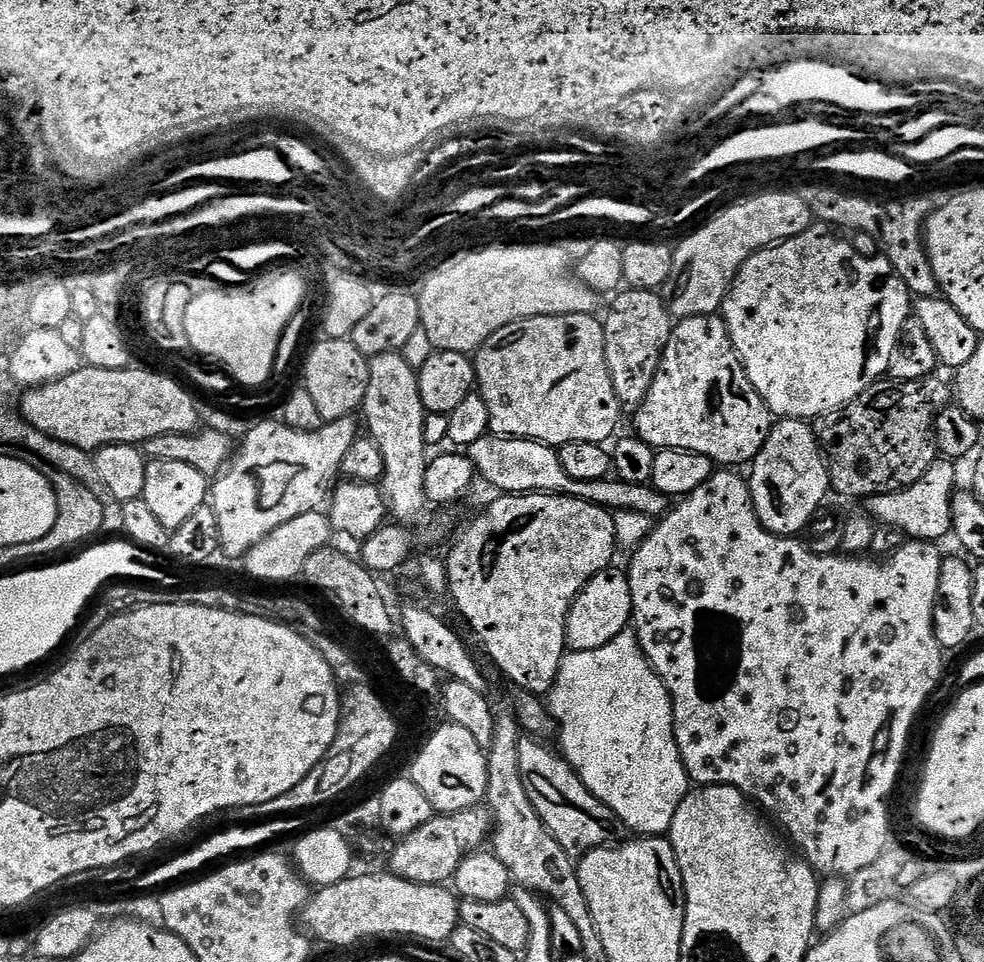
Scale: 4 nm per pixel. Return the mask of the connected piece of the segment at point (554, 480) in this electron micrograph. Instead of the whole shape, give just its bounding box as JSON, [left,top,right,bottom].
[466,435,669,518]

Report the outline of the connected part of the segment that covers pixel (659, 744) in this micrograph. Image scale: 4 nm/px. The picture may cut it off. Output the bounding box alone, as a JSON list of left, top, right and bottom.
[546,630,690,836]

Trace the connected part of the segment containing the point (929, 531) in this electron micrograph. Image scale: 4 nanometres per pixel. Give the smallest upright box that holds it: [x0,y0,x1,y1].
[867,458,958,542]

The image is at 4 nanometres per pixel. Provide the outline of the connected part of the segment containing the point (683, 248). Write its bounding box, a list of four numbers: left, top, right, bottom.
[666,190,813,318]

